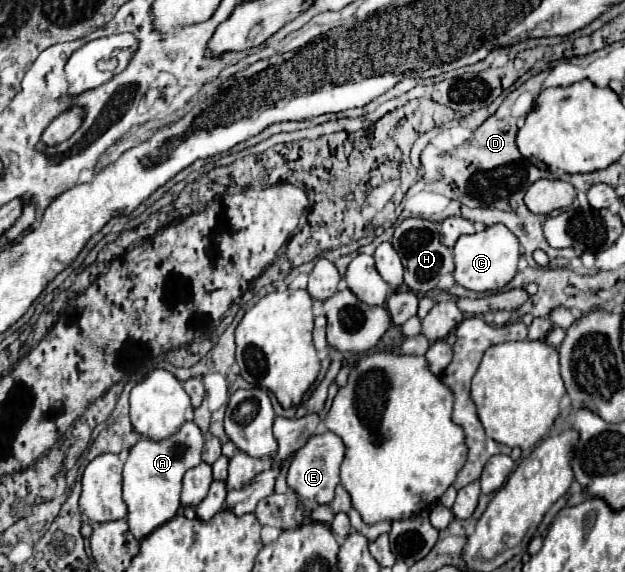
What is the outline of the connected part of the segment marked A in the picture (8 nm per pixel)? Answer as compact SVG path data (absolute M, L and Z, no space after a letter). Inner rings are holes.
M184 423L184 427L172 435L172 439L162 439L160 443L152 443L150 439L140 439L128 455L128 461L124 463L124 501L128 505L128 525L130 525L130 533L136 539L144 539L148 537L154 529L158 529L160 525L164 525L166 521L174 519L178 515L180 509L180 487L182 487L182 477L188 469L200 465L200 455L202 455L202 447L204 447L204 439L200 429L196 427L196 423Z

